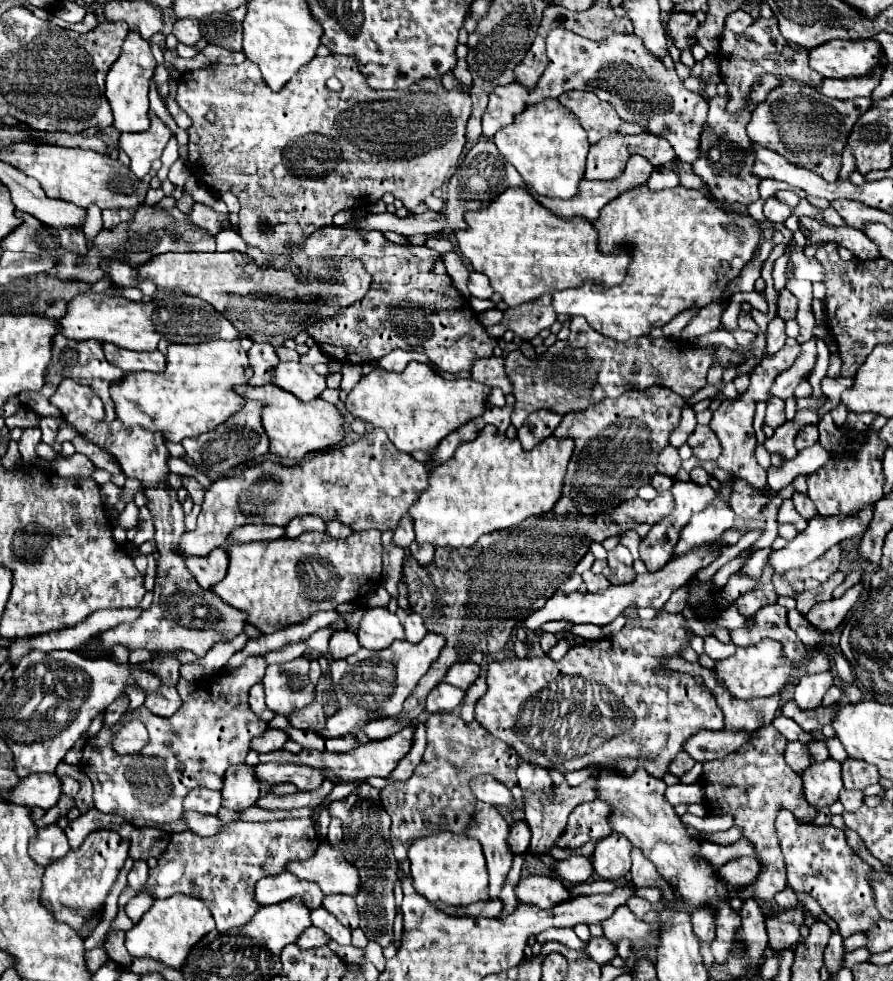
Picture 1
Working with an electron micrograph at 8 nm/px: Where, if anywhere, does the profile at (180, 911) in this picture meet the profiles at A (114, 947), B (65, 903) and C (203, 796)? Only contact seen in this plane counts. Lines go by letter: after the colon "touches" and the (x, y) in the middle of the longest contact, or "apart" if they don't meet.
A: touches (125, 946)
B: apart
C: apart

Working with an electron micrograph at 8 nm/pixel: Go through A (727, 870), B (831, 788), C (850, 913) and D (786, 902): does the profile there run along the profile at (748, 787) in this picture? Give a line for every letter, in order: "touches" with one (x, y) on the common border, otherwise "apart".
A: touches (757, 873)
B: touches (803, 795)
C: touches (778, 838)
D: touches (779, 891)

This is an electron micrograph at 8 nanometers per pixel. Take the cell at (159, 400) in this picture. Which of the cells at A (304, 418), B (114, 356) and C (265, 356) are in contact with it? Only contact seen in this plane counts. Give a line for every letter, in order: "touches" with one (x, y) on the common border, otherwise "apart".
A: touches (237, 393)
B: touches (150, 370)
C: touches (250, 367)

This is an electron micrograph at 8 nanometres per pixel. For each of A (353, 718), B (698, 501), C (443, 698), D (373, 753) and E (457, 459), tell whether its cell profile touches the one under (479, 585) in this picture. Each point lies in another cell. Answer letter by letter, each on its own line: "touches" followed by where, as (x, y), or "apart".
A: touches (417, 681)
B: touches (672, 509)
C: touches (429, 693)
D: touches (388, 736)
E: touches (501, 529)

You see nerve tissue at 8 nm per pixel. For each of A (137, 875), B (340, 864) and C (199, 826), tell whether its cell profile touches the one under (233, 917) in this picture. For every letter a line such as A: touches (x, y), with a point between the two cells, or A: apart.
A: touches (147, 878)
B: touches (301, 859)
C: touches (205, 835)

